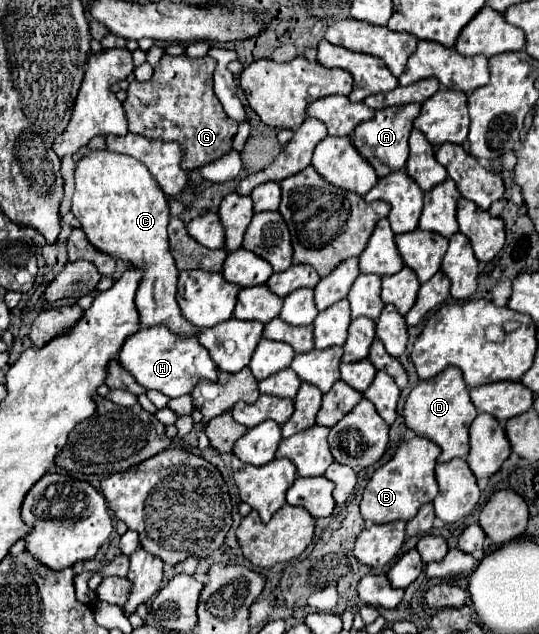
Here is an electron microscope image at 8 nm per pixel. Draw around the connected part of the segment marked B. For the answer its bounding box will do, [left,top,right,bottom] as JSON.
[361,437,439,523]

